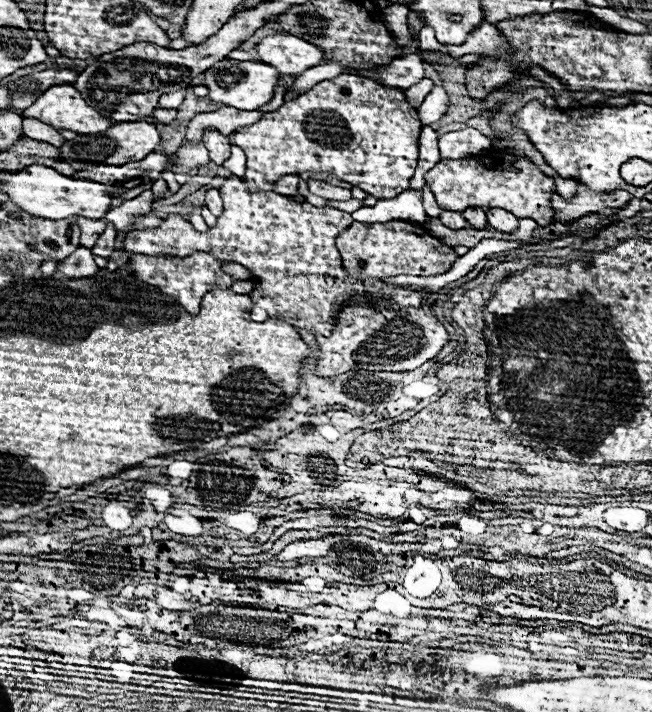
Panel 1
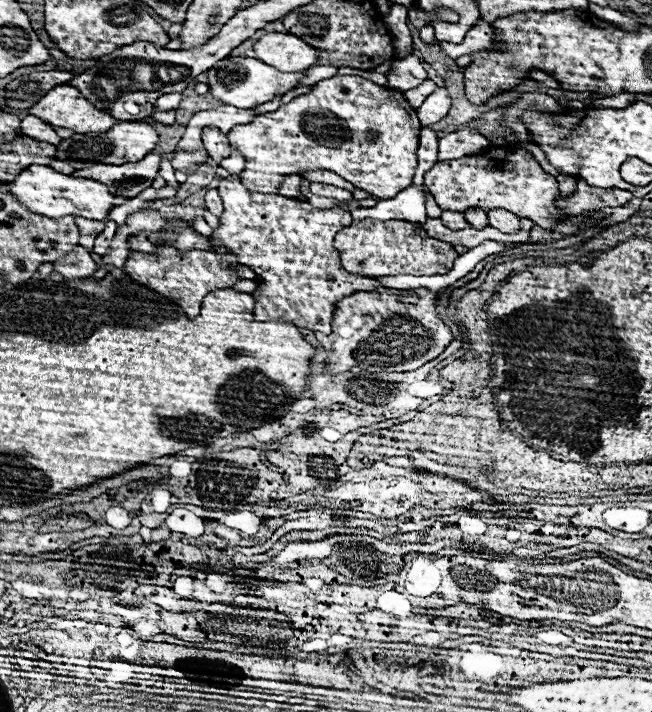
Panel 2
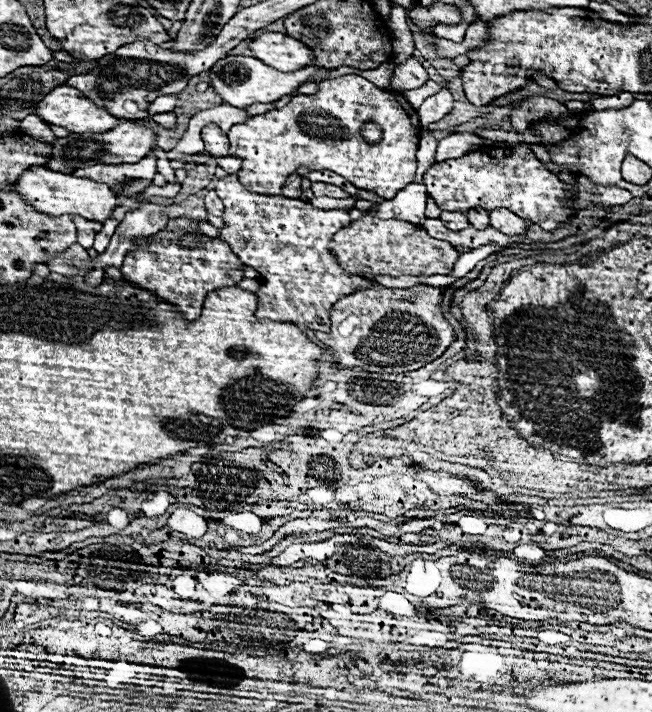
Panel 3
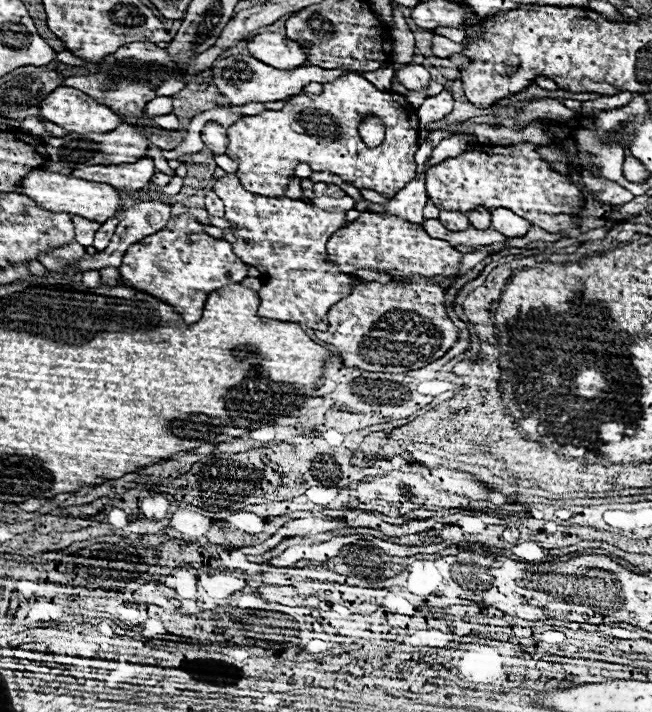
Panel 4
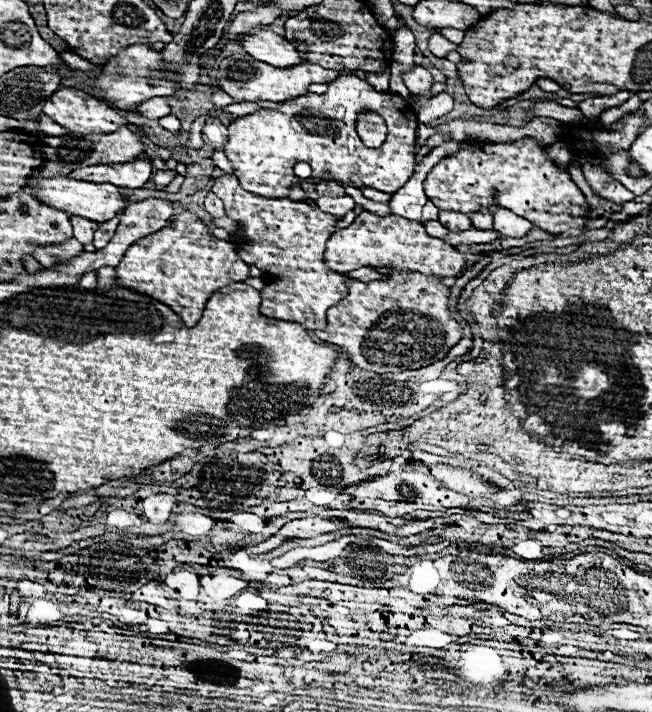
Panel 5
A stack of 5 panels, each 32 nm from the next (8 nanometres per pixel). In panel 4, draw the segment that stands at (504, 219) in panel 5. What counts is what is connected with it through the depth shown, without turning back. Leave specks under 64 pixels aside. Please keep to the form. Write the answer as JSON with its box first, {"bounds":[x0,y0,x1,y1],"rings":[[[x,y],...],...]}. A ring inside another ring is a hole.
{"bounds":[492,208,532,238],"rings":[[[506,208],[492,212],[492,228],[502,232],[506,238],[522,238],[530,230],[530,226],[532,224],[528,220],[512,214]]]}

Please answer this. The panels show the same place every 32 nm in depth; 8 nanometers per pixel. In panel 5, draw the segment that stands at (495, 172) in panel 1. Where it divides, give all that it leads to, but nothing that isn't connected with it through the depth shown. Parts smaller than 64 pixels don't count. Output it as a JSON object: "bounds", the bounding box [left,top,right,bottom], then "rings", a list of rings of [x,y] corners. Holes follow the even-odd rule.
{"bounds":[424,138,590,236],"rings":[[[532,138],[506,144],[466,140],[456,154],[442,158],[428,172],[424,182],[426,196],[440,210],[456,210],[464,214],[476,210],[488,210],[494,214],[500,208],[508,208],[556,236],[570,230],[582,230],[590,216],[586,196],[572,182],[568,170],[558,168],[544,148],[548,148],[548,144],[540,144]]]}

